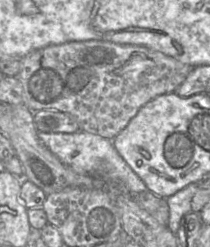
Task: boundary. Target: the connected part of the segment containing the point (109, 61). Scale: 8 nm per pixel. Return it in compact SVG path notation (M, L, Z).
M88 40L88 41L71 41L58 45L49 45L41 49L34 50L20 59L20 71L16 78L22 85L22 102L32 112L40 110L58 110L72 115L78 122L80 131L96 134L101 137L113 140L113 138L121 132L129 123L129 121L137 114L139 109L151 101L152 99L175 92L175 90L183 83L189 72L192 70L188 64L185 64L171 56L161 52L138 45L122 45L108 41Z

